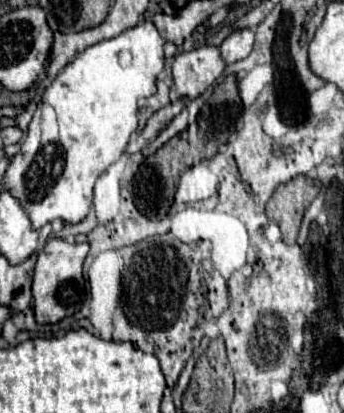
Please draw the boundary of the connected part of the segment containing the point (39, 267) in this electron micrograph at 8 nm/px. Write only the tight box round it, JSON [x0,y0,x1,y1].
[33,239,87,323]

